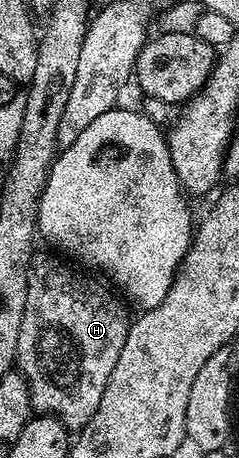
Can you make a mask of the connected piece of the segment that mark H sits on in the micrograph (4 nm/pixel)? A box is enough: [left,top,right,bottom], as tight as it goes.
[16,253,130,433]

